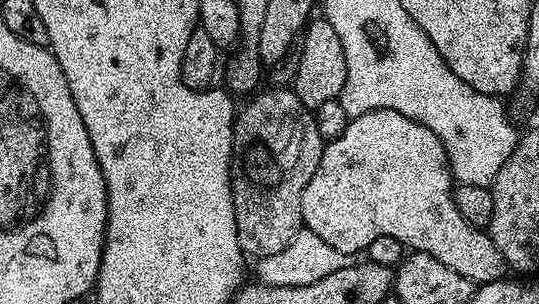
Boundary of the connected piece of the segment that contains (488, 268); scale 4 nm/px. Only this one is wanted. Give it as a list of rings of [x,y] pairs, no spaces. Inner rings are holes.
[[[373,110],[359,118],[351,118],[342,135],[325,143],[319,167],[316,168],[315,174],[303,190],[302,225],[305,229],[316,232],[316,236],[320,236],[320,240],[324,240],[324,244],[332,244],[332,248],[336,248],[336,252],[344,252],[351,256],[361,255],[368,248],[368,244],[372,244],[372,240],[377,240],[379,236],[396,236],[396,240],[400,240],[403,247],[432,256],[432,260],[440,260],[440,264],[452,268],[452,272],[460,272],[460,276],[464,276],[475,284],[499,281],[505,275],[502,273],[507,273],[508,270],[502,253],[496,248],[489,233],[485,229],[468,224],[464,220],[464,216],[460,216],[456,197],[456,179],[450,168],[450,157],[446,155],[446,149],[440,136],[436,136],[436,132],[432,132],[432,128],[428,128],[422,122],[414,122],[413,119],[395,110]]]

